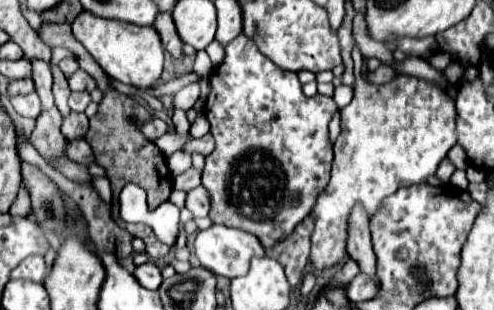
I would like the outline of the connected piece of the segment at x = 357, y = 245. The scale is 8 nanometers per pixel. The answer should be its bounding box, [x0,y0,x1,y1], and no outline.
[347,207,379,287]

